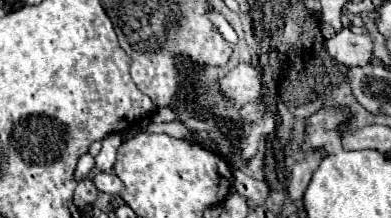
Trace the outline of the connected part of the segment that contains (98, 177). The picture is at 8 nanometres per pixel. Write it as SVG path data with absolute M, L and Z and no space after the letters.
M99 172L99 174L95 174L93 184L95 184L97 190L101 190L101 192L105 192L105 194L119 194L121 188L123 188L121 180L119 180L115 174L109 174L109 172Z

